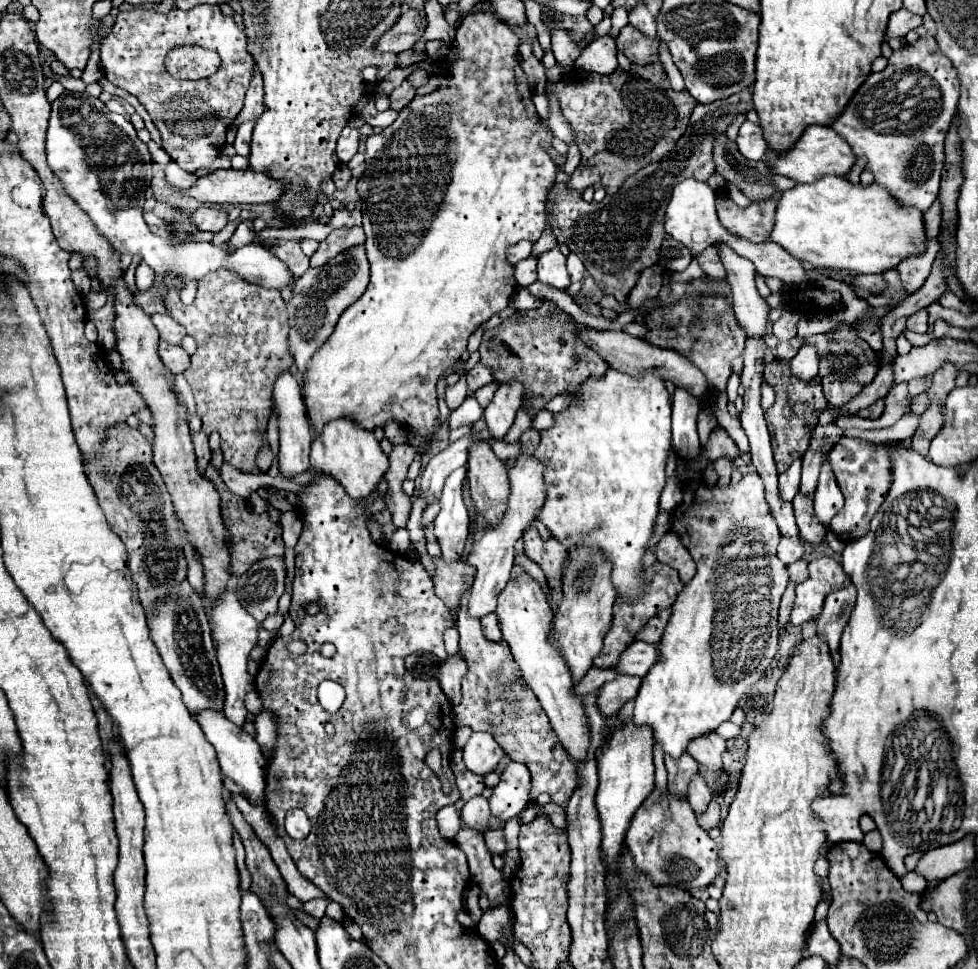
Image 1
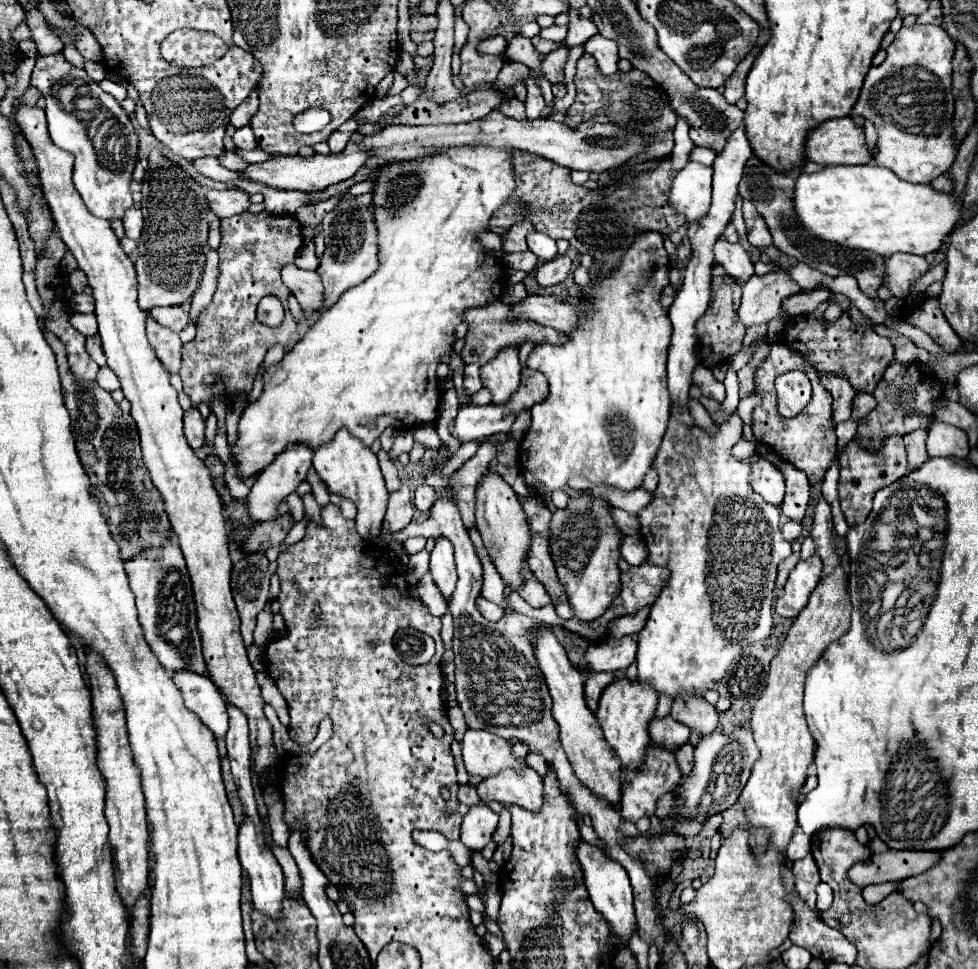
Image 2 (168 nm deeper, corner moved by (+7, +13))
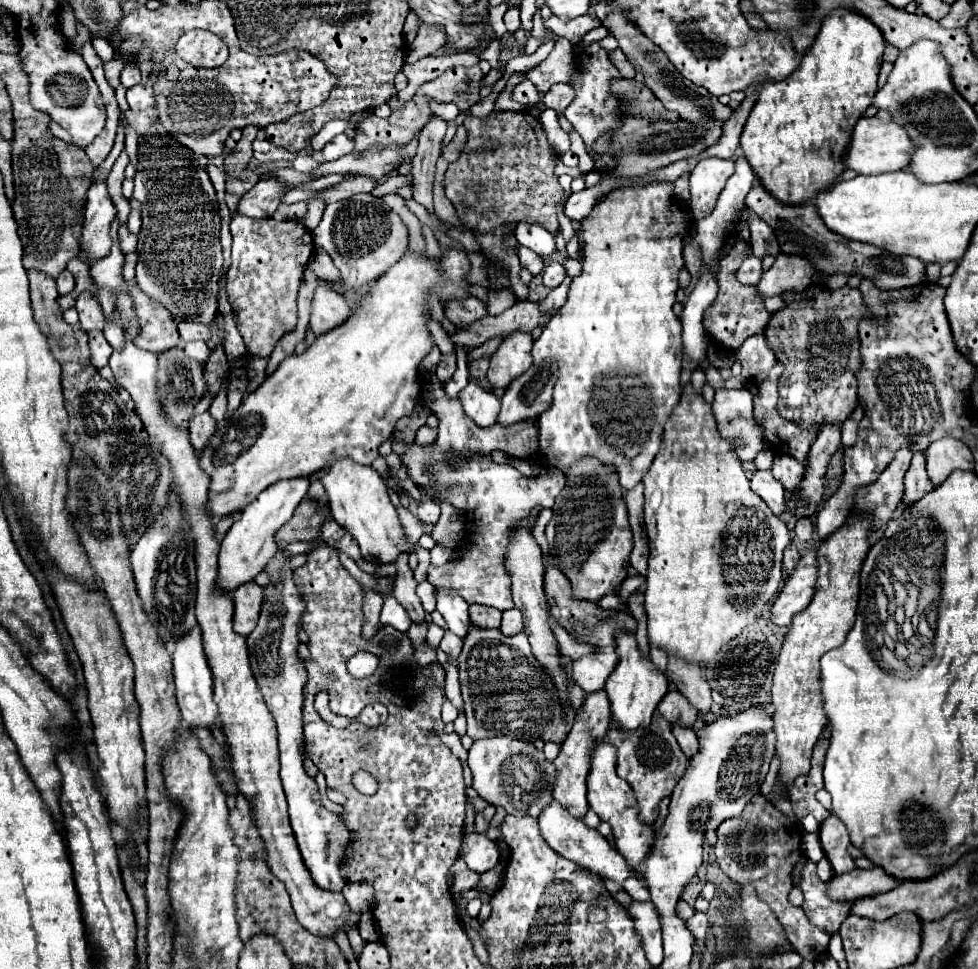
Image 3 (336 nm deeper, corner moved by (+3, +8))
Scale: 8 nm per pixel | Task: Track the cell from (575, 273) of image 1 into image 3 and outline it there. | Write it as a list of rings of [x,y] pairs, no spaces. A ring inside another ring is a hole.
[[[552,261],[552,263],[544,269],[544,273],[542,273],[542,283],[544,283],[546,287],[554,289],[554,287],[558,287],[558,285],[564,281],[564,277],[566,277],[566,271],[564,271],[562,263]]]

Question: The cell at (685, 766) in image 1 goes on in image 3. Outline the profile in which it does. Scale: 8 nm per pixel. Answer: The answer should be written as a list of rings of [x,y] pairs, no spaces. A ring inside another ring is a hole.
[[[668,691],[658,705],[658,711],[670,725],[680,727],[692,727],[698,717],[698,711],[678,691]]]

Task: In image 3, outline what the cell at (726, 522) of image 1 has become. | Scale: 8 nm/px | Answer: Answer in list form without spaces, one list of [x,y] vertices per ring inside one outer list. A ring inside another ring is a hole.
[[[686,385],[678,407],[674,409],[670,421],[666,423],[662,447],[660,447],[658,455],[654,457],[652,467],[646,473],[646,477],[642,479],[642,483],[646,487],[646,491],[644,491],[644,495],[646,495],[644,527],[646,527],[646,535],[648,535],[648,545],[650,545],[646,593],[644,593],[644,599],[646,599],[644,607],[646,607],[646,615],[648,615],[648,643],[656,645],[668,657],[678,657],[678,659],[682,659],[686,663],[696,663],[696,665],[710,667],[722,655],[724,647],[732,639],[736,639],[748,625],[756,623],[756,615],[760,617],[764,607],[768,607],[772,603],[772,599],[776,597],[776,593],[780,589],[780,581],[782,581],[782,553],[792,543],[792,533],[788,531],[784,521],[780,521],[770,511],[770,507],[750,489],[748,477],[746,477],[746,473],[744,473],[744,469],[742,469],[742,465],[738,461],[736,449],[730,445],[730,441],[726,441],[720,435],[720,429],[716,425],[716,419],[714,419],[714,413],[712,413],[710,405],[702,399],[702,395],[698,395],[692,389],[692,385]]]

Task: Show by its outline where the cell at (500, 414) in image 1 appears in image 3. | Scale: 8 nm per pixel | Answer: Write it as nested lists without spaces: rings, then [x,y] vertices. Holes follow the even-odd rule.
[[[514,333],[506,337],[498,351],[490,357],[486,379],[492,387],[506,389],[516,377],[520,377],[532,365],[532,337],[526,333]]]

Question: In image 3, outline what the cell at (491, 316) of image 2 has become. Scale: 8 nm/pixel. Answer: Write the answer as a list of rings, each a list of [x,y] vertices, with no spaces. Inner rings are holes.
[[[466,297],[466,299],[456,299],[456,301],[450,301],[446,307],[446,317],[456,325],[456,327],[468,327],[476,321],[480,321],[482,317],[488,315],[488,307],[486,303],[482,303],[480,299],[476,297]]]

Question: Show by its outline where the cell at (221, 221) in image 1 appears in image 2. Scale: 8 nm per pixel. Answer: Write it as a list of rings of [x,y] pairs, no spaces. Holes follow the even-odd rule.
[[[232,188],[232,190],[208,190],[208,204],[210,210],[218,216],[218,218],[226,218],[226,216],[236,216],[248,210],[250,206],[250,194],[246,194],[244,190]]]

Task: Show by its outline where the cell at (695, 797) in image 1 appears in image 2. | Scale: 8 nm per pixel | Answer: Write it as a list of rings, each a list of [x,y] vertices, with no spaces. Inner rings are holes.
[[[690,742],[676,750],[676,760],[678,760],[678,766],[680,766],[682,774],[690,774],[690,770],[692,770],[692,750],[694,748],[692,748]]]

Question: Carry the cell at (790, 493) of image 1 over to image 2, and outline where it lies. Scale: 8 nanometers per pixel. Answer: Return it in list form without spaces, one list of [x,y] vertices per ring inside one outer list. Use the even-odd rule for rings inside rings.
[[[758,458],[756,462],[752,462],[750,484],[754,492],[758,492],[768,504],[772,506],[782,504],[782,498],[784,498],[782,472],[778,472],[778,468],[772,462],[768,462],[766,458]]]

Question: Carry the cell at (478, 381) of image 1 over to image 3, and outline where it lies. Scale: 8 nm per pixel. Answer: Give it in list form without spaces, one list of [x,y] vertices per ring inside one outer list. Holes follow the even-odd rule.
[[[470,381],[458,395],[464,413],[478,425],[478,427],[490,427],[496,421],[496,415],[500,411],[500,399],[496,399],[488,389],[478,385],[476,381]]]

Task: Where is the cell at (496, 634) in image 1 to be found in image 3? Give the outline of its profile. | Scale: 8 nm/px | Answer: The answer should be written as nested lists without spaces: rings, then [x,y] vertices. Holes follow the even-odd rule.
[[[470,605],[470,621],[478,627],[500,627],[502,611],[486,605]]]

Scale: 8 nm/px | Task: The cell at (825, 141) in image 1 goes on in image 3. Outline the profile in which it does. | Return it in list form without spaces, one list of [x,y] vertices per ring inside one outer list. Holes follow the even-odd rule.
[[[860,119],[852,131],[850,143],[842,155],[842,163],[860,173],[860,175],[878,175],[884,171],[898,171],[908,165],[910,157],[914,153],[914,145],[908,137],[908,133],[894,121],[878,121],[878,119]]]

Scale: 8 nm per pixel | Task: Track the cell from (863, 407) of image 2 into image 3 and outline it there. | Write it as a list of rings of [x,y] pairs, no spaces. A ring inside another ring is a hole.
[[[858,405],[858,407],[854,409],[854,413],[842,423],[842,445],[844,445],[844,447],[854,445],[854,441],[858,439],[858,425],[860,425],[862,417],[864,417],[862,405]]]

